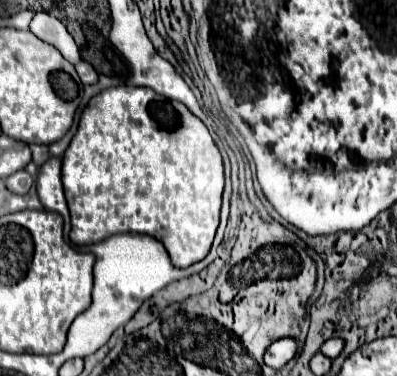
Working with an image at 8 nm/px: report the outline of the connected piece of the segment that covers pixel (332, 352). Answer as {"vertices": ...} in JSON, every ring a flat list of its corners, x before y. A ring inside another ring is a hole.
{"vertices":[[329,339,325,341,325,345,321,345,321,353,329,359,335,359,343,349,343,339]]}

